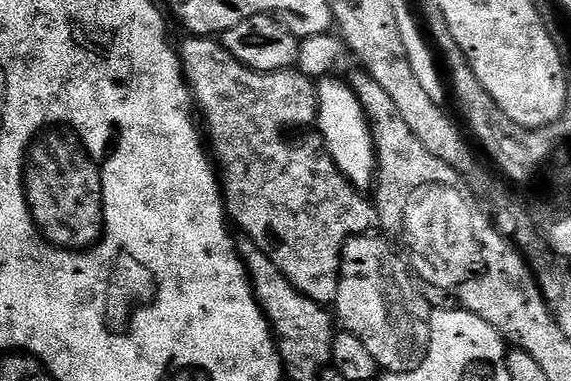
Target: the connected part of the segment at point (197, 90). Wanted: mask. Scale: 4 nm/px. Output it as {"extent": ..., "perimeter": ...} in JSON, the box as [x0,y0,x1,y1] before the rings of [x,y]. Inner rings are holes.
{"extent":[180,37,379,305],"perimeter":[[[186,37],[182,47],[180,43],[180,58],[182,60],[182,74],[186,76],[186,83],[190,86],[193,106],[197,110],[198,107],[202,110],[203,120],[201,119],[201,122],[204,124],[204,135],[208,140],[209,154],[220,172],[222,198],[226,200],[226,214],[229,222],[237,230],[239,227],[242,230],[241,234],[245,238],[252,240],[270,258],[272,265],[276,265],[276,269],[280,269],[280,273],[284,273],[288,277],[288,281],[292,281],[292,285],[301,295],[323,305],[333,305],[338,296],[338,286],[340,285],[340,273],[338,270],[342,268],[342,250],[344,245],[352,236],[365,235],[373,232],[379,226],[378,209],[363,192],[359,191],[357,187],[353,187],[346,180],[344,173],[340,173],[340,169],[326,152],[321,138],[302,139],[299,143],[293,143],[292,140],[286,139],[286,134],[293,127],[313,128],[318,122],[318,88],[315,80],[311,79],[309,75],[302,74],[297,69],[284,71],[248,69],[240,61],[236,61],[236,57],[232,57],[232,53],[225,51],[221,42],[214,37]]]}

